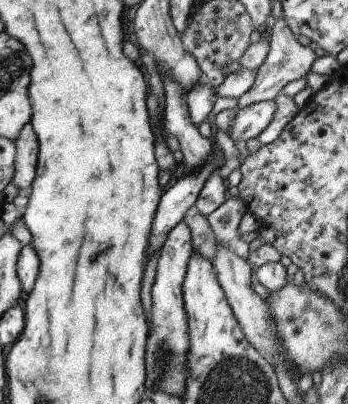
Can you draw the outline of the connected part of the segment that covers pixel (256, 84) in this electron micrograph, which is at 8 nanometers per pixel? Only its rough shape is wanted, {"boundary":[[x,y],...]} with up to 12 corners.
{"boundary":[[281,19],[265,34],[269,49],[236,109],[273,100],[304,78],[318,55]]}

